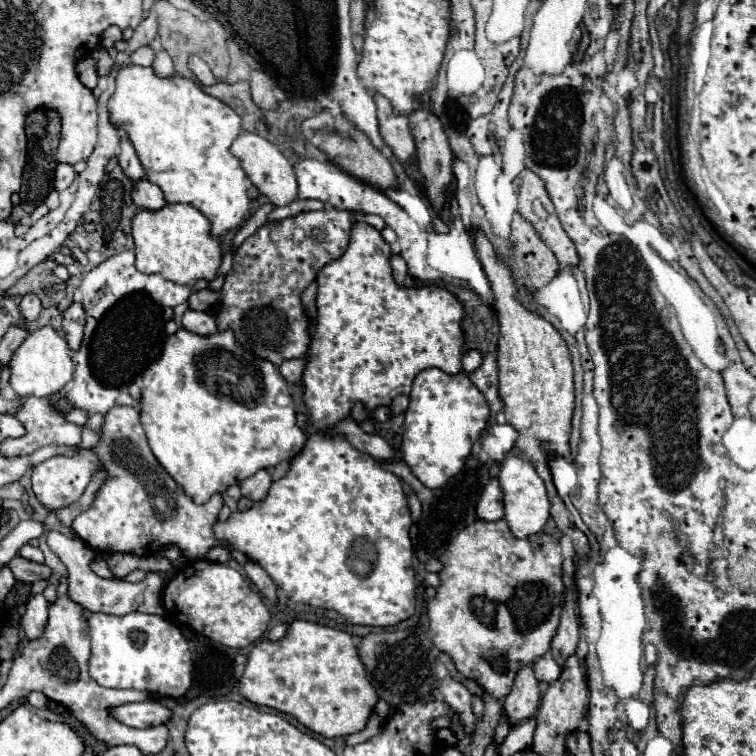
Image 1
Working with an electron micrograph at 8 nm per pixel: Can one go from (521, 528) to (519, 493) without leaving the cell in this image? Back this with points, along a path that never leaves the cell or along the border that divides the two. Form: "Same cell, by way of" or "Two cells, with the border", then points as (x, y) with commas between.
Same cell, by way of (516, 511)

